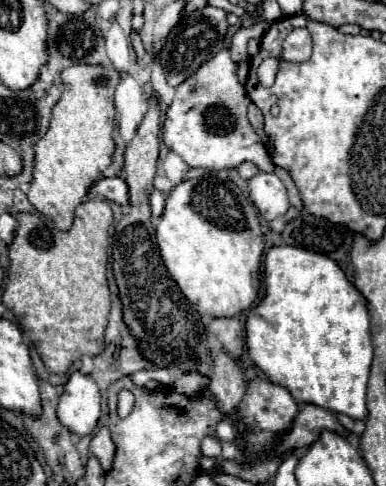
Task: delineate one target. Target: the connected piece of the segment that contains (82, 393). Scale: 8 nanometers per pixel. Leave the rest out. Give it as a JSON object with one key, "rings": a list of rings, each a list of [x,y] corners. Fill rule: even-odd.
{"rings":[[[75,371],[59,397],[57,417],[75,435],[89,435],[99,419],[101,393],[91,375]]]}

